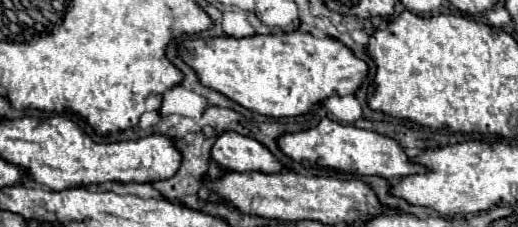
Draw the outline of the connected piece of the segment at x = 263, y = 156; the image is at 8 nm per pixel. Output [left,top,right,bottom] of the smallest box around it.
[211,131,283,173]

